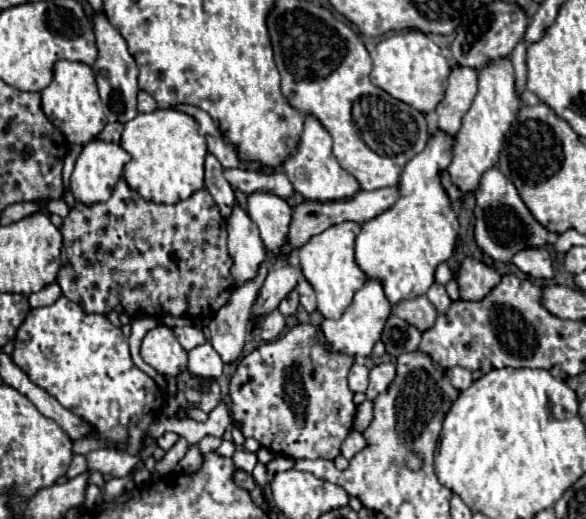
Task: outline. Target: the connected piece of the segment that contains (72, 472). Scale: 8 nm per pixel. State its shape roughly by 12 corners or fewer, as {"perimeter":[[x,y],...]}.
{"perimeter":[[73,456],[67,478],[75,478],[87,470],[85,456]]}

